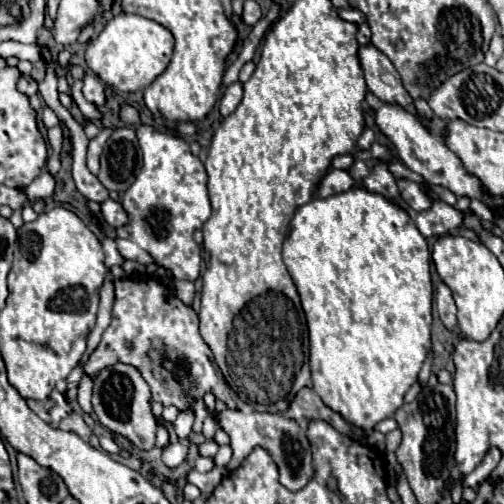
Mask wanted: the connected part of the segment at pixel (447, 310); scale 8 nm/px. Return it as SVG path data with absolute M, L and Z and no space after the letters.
M440 284L436 290L436 310L438 310L442 324L448 330L454 330L454 326L456 326L456 304L454 304L452 292L446 284Z

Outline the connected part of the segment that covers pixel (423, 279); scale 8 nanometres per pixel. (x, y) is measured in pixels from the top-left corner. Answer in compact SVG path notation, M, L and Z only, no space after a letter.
M360 186L334 194L330 198L314 198L308 204L300 206L290 222L289 232L284 239L282 250L284 264L298 288L302 308L308 322L310 332L310 370L312 370L312 382L314 390L322 398L326 406L330 406L334 412L338 412L346 422L352 426L368 432L372 430L380 420L392 418L394 412L404 404L404 394L408 388L418 380L418 372L426 360L426 354L430 350L430 326L432 326L432 280L430 280L430 252L424 236L414 226L414 220L408 216L406 210L402 210L398 204L386 200L380 194L372 194Z

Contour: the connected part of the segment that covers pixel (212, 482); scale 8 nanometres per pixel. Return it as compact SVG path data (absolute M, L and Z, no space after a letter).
M214 466L214 468L212 468L210 472L206 472L206 474L202 474L202 472L198 472L198 470L192 468L192 470L186 474L186 480L188 480L190 484L198 486L200 492L204 494L204 492L212 492L226 474L228 474L228 470L226 470L226 468L218 468L218 466Z

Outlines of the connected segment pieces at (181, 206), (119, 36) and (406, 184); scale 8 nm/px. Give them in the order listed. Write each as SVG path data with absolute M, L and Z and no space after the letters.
M140 126L136 134L144 152L144 166L122 196L130 222L116 230L118 238L128 238L150 252L158 266L172 270L176 280L194 282L202 266L202 250L194 242L194 230L202 228L210 216L204 164L190 152L188 142L176 134L160 132L152 126Z
M136 14L114 16L96 40L86 48L86 64L98 74L102 82L120 90L136 92L152 84L170 64L174 50L174 36L162 24Z
M398 180L398 188L400 188L400 196L402 200L414 210L414 212L422 212L428 210L432 200L426 196L426 192L422 190L420 184L412 182L412 180Z

